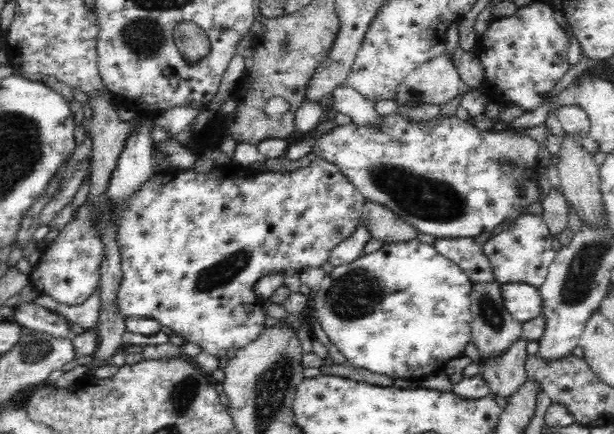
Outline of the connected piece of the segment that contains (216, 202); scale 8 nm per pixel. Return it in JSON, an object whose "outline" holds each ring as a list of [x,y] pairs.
{"outline":[[[318,157],[307,167],[286,172],[268,171],[265,173],[251,171],[248,167],[235,165],[233,162],[225,166],[216,166],[210,175],[200,175],[191,170],[182,170],[168,177],[154,175],[130,198],[126,209],[117,219],[117,242],[121,253],[121,269],[123,279],[117,295],[119,312],[126,318],[130,316],[150,318],[158,321],[161,326],[166,326],[175,334],[184,338],[184,343],[196,344],[200,352],[210,354],[216,358],[224,357],[230,349],[238,351],[250,342],[253,342],[259,333],[265,329],[268,313],[264,306],[256,301],[254,286],[258,279],[268,277],[270,273],[285,274],[288,270],[302,272],[304,269],[322,267],[330,257],[331,251],[350,233],[360,225],[363,215],[363,206],[366,204],[362,193],[355,189],[350,180],[340,172],[338,166],[330,164]]]}

